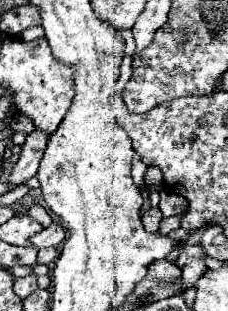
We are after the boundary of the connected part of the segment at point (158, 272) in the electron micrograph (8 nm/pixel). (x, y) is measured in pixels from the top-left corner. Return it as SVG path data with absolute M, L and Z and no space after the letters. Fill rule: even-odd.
M156 260L148 266L146 278L156 280L156 282L178 282L180 280L180 268L168 260Z

